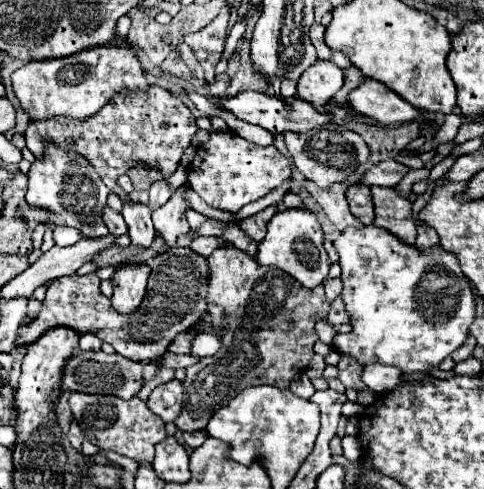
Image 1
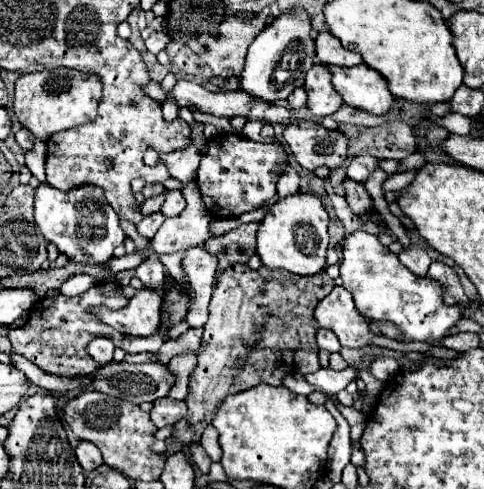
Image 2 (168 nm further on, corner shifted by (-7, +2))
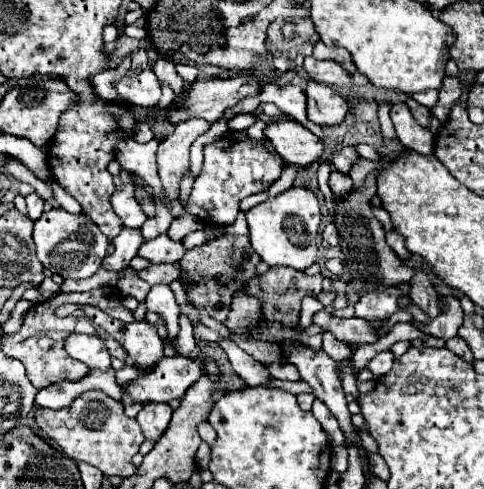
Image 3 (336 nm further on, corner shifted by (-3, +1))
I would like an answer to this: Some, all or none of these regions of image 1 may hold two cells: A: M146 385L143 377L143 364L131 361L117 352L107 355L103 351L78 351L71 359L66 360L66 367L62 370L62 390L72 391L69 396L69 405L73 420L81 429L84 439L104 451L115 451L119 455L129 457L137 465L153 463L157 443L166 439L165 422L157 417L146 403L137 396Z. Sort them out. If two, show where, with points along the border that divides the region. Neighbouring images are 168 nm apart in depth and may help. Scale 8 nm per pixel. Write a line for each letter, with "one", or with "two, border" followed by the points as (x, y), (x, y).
A: two, border (72, 392), (113, 394), (124, 399), (136, 396)

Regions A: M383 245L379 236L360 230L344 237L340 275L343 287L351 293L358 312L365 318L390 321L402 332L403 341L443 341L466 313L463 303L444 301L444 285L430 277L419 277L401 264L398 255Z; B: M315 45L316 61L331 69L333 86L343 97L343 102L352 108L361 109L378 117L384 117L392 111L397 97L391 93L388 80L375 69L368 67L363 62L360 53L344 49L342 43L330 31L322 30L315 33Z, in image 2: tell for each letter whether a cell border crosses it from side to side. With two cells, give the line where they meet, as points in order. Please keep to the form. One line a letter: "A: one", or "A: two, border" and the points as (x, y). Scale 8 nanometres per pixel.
A: one
B: two, border (363, 62), (351, 66), (326, 65)

